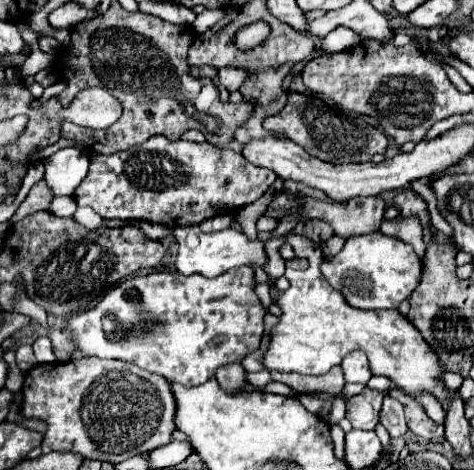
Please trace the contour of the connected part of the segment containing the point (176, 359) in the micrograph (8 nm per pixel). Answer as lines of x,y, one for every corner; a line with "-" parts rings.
231,269
213,279
203,275
179,275
179,273
151,273
127,279
107,291
107,295
83,313
67,319
65,329
71,333
75,351
71,359
81,357
101,357
101,359
123,359
147,369
151,373
163,375
171,383
181,383
185,387
201,385
213,377
219,365
237,363
247,353
259,349
263,335
265,309
253,291
253,269

